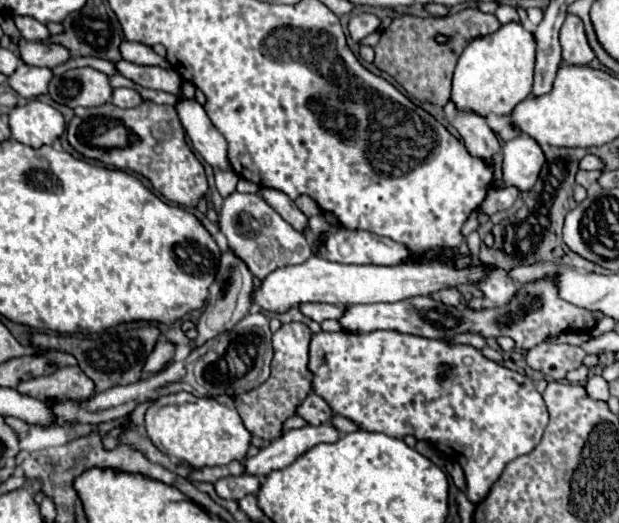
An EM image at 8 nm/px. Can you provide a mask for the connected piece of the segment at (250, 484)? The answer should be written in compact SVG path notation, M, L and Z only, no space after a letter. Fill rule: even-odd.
M240 474L240 476L226 476L214 484L216 492L220 498L226 500L240 500L246 494L258 494L260 490L260 480L250 476L250 474Z

